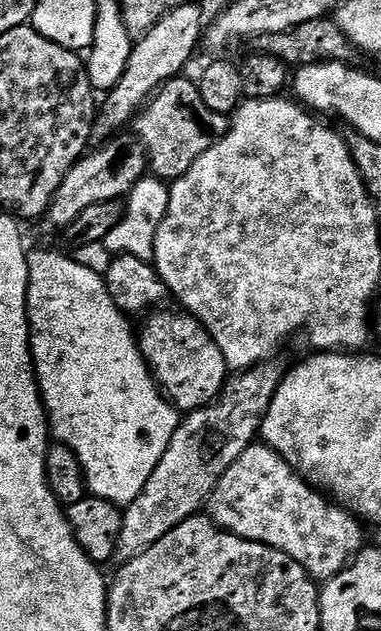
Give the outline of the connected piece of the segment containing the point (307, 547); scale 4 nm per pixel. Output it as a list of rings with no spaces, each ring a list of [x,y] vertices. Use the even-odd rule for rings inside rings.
[[[265,443],[249,445],[244,455],[224,471],[210,496],[208,516],[228,533],[284,551],[318,583],[333,579],[364,548],[363,522],[319,493]]]

